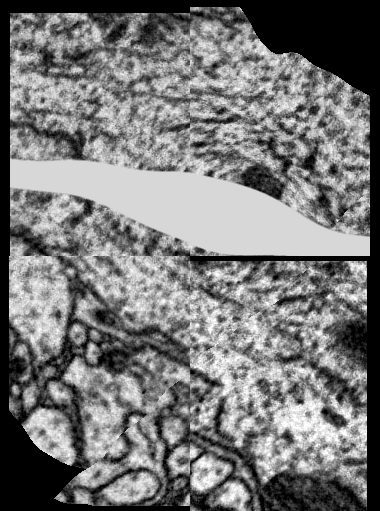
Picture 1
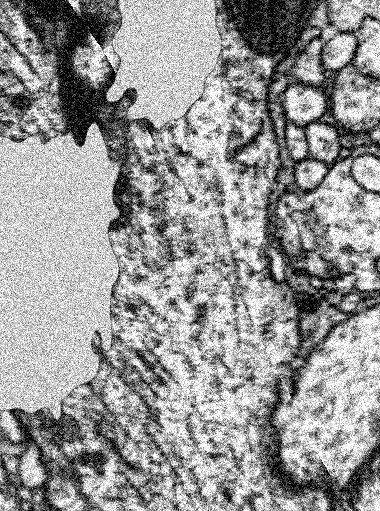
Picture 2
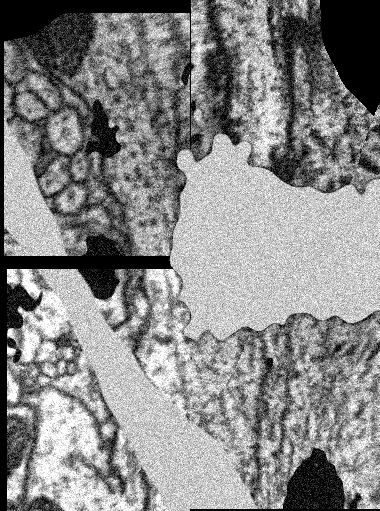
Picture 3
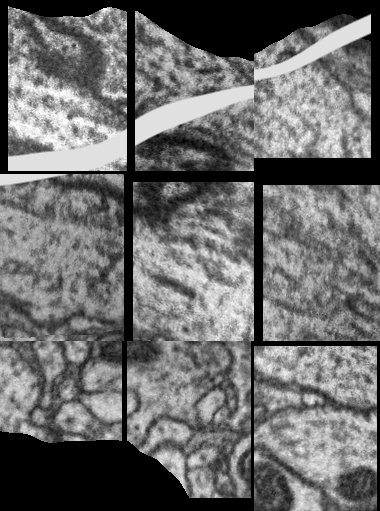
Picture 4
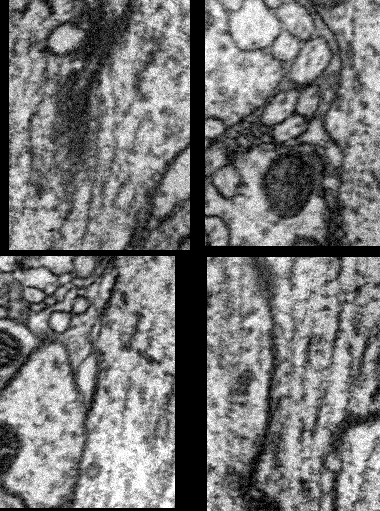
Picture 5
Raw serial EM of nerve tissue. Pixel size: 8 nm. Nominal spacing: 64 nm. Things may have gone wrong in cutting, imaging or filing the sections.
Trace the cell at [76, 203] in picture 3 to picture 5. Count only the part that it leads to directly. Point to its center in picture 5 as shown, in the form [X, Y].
[290, 128]

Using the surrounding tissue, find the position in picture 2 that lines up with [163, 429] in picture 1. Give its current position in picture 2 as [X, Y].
[314, 190]

